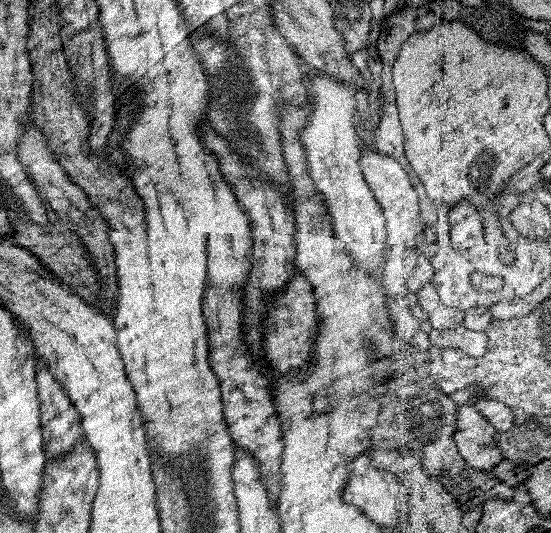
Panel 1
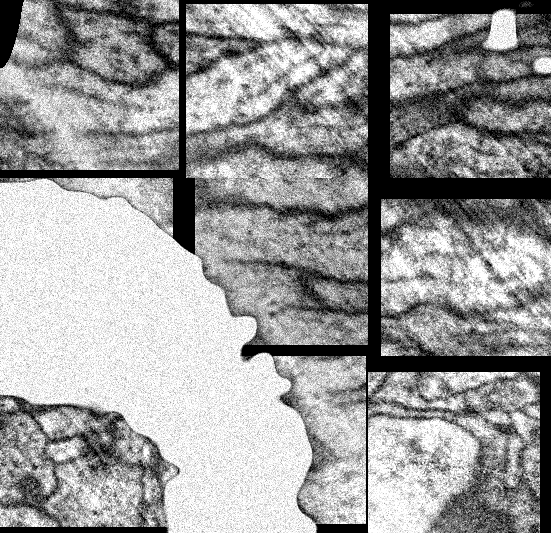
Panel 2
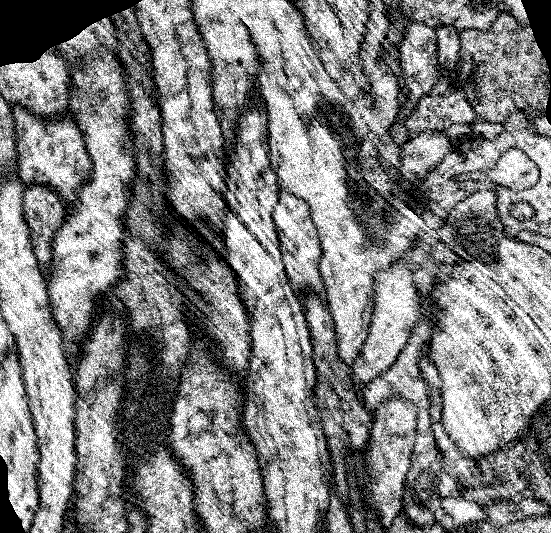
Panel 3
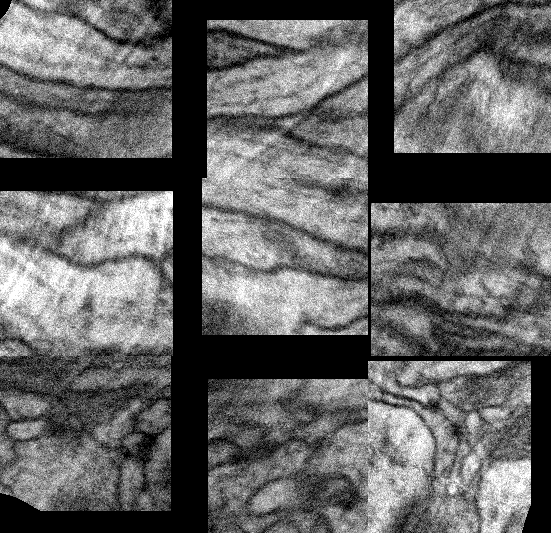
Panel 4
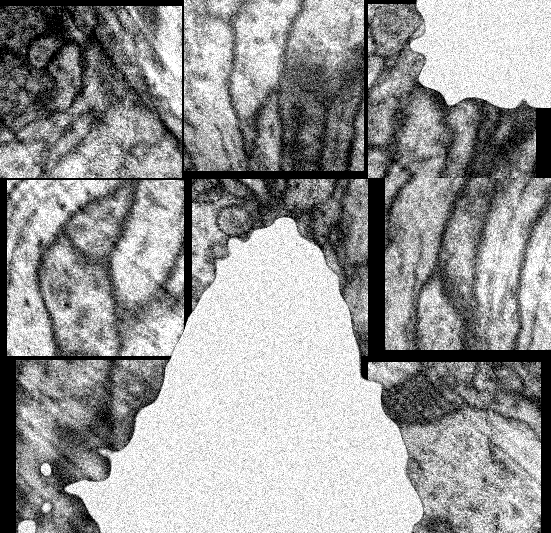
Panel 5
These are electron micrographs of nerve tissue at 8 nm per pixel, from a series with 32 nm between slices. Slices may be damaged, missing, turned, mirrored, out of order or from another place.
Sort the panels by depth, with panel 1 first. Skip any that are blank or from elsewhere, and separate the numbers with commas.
1, 5, 4, 2, 3

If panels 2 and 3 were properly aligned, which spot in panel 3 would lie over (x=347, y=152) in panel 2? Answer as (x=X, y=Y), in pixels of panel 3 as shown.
(x=191, y=349)

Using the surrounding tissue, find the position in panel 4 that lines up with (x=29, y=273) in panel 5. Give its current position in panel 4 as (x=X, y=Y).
(x=117, y=48)

